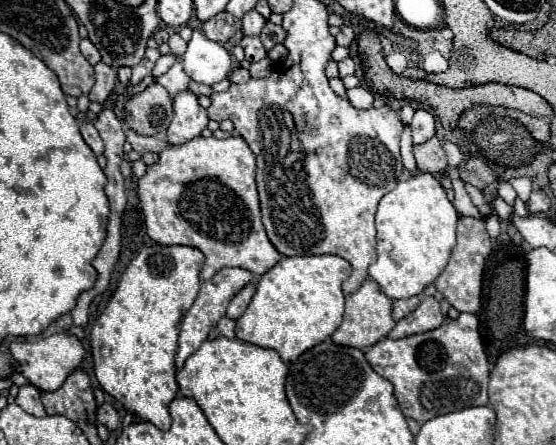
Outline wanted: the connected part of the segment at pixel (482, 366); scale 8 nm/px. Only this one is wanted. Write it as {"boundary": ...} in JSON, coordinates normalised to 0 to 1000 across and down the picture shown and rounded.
{"boundary":[[[829,703],[822,717],[800,717],[793,735],[768,748],[714,766],[692,757],[674,771],[656,802],[674,838],[707,861],[725,933],[764,951],[786,933],[854,910],[876,910],[879,811],[862,730],[854,708]]]}

